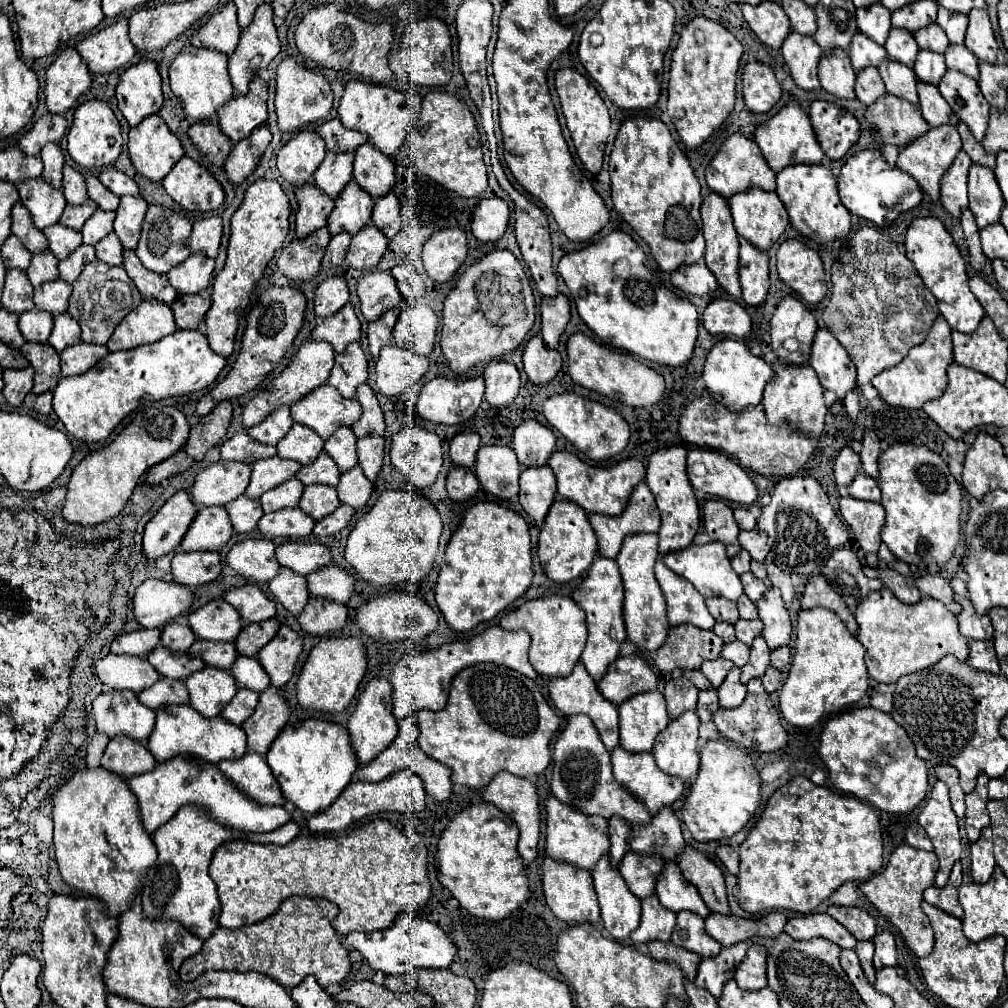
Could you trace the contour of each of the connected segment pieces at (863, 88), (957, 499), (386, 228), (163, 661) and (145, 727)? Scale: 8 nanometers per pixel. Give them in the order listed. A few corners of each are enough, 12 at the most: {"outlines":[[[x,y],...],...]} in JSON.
{"outlines":[[[876,67],[856,75],[856,97],[864,105],[886,95]],[[926,447],[878,457],[882,541],[908,565],[944,565],[962,491]],[[394,193],[378,197],[372,223],[388,239],[398,233],[400,203]],[[160,645],[148,661],[162,677],[186,679],[204,667],[188,653]],[[132,691],[92,701],[98,731],[108,737],[150,737],[154,711]]]}

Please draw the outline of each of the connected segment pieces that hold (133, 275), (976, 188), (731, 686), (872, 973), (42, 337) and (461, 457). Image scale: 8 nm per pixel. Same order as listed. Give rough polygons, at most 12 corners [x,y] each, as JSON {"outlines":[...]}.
{"outlines":[[[134,251],[124,269],[144,299],[168,305],[176,289],[168,277],[146,269]],[[970,165],[970,211],[980,229],[1000,221],[1004,205],[994,171]],[[730,669],[718,689],[720,707],[738,707],[746,685],[740,683],[740,669]],[[858,941],[856,951],[870,985],[876,979],[872,965],[874,943]],[[22,313],[18,327],[26,341],[48,341],[52,313]],[[464,429],[450,441],[450,457],[472,469],[480,435]]]}

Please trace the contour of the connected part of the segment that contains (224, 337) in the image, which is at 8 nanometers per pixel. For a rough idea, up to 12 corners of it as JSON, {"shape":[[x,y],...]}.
{"shape":[[276,179],[254,181],[232,215],[228,259],[206,313],[210,347],[234,351],[248,305],[288,233]]}

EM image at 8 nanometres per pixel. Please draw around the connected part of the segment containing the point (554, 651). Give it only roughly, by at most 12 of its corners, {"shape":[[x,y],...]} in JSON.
{"shape":[[566,595],[528,599],[502,629],[532,637],[530,663],[564,677],[582,655],[586,619]]}

